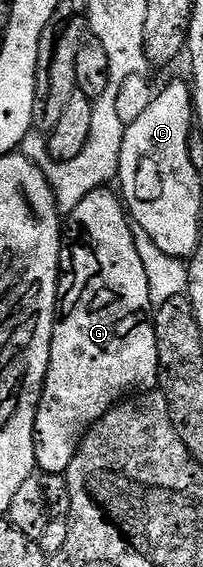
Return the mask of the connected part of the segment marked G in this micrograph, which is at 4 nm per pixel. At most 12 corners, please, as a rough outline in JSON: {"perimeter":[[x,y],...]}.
{"perimeter":[[77,203],[38,468],[69,473],[87,432],[160,384],[130,332],[152,272],[128,208]]}

